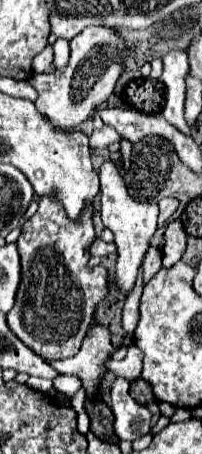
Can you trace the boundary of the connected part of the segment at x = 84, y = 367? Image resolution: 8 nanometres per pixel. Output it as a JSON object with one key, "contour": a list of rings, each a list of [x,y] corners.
{"contour":[[[94,321],[86,333],[80,351],[74,357],[66,361],[48,361],[48,363],[52,363],[56,371],[76,375],[82,381],[86,397],[90,401],[98,401],[98,397],[102,395],[100,383],[108,373],[106,363],[112,359],[112,353],[114,345],[110,341],[108,327]]]}

